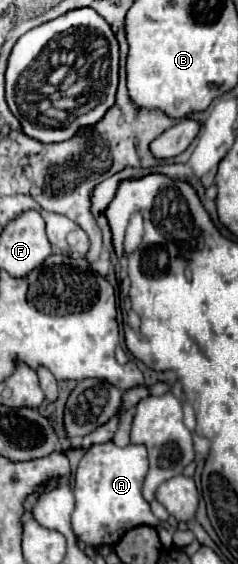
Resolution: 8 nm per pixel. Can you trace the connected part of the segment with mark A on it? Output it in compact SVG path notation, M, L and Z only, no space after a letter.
M114 442L92 444L82 456L74 476L75 496L72 528L84 546L116 546L120 538L134 526L156 526L160 520L152 514L150 504L142 496L142 484L148 472L148 454L142 444L124 448Z

